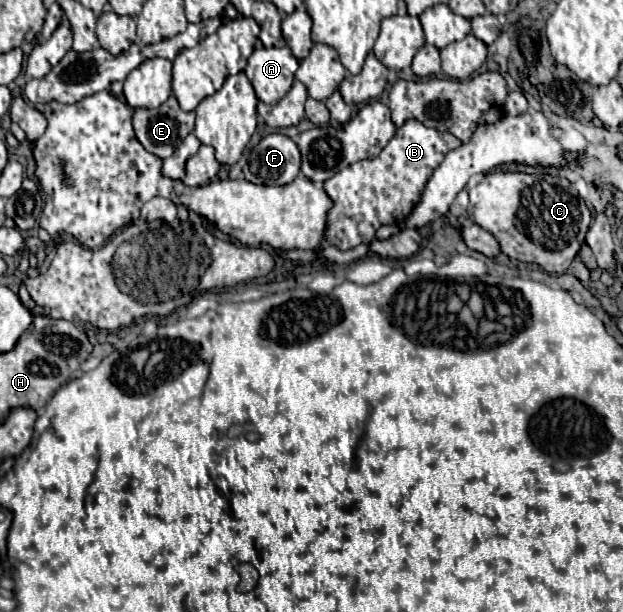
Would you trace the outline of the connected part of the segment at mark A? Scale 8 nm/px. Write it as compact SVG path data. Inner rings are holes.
M260 47L254 49L254 53L248 57L244 73L252 83L256 97L268 105L274 105L290 91L296 69L298 59L290 53L288 47Z

